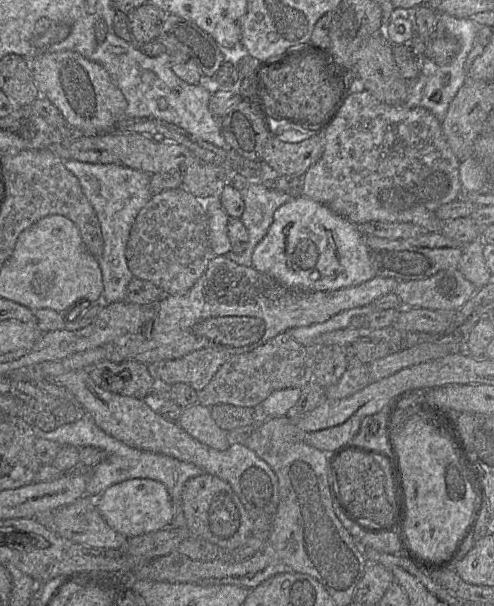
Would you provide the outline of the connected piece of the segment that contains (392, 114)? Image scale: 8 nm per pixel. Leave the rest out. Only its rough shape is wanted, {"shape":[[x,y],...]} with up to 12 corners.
{"shape":[[347,92],[301,195],[413,223],[462,192],[442,121]]}

